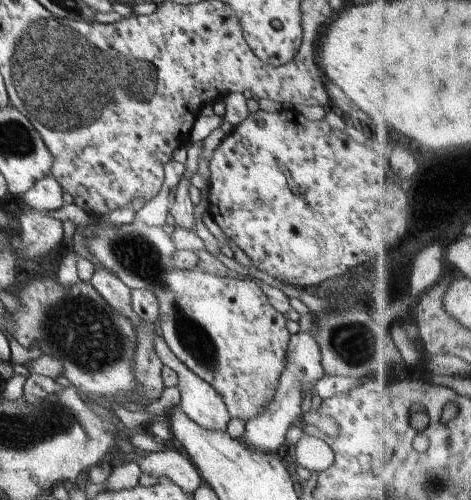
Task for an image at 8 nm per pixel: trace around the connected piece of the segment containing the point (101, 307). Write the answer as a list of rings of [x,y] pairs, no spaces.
[[[44,276],[32,280],[26,284],[18,294],[18,312],[8,313],[12,318],[12,336],[18,340],[18,344],[30,349],[33,345],[40,348],[42,354],[48,354],[62,362],[62,375],[66,376],[78,390],[82,390],[86,396],[128,396],[130,402],[136,402],[134,398],[134,384],[136,376],[132,372],[134,367],[134,350],[136,350],[136,336],[132,322],[120,314],[114,312],[112,306],[96,292],[96,288],[89,282],[78,280],[71,288],[64,288],[58,280]]]

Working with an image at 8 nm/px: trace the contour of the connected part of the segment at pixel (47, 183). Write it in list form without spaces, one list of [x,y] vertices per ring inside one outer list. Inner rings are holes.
[[[48,176],[31,185],[22,196],[21,203],[29,213],[58,210],[65,204],[62,194],[64,190],[60,184],[53,176]]]

